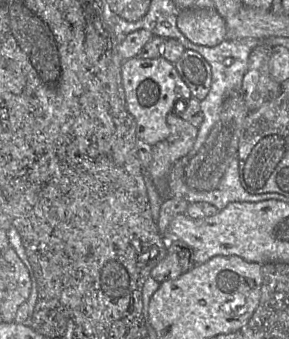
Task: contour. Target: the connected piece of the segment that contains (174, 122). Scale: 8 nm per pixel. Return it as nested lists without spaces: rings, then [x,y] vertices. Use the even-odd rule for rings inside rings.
[[[170,112],[166,121],[170,135],[152,146],[152,160],[147,169],[148,176],[163,199],[168,198],[166,188],[173,165],[193,149],[198,134],[196,126],[182,119],[175,112]]]

